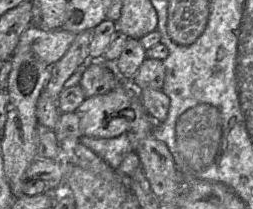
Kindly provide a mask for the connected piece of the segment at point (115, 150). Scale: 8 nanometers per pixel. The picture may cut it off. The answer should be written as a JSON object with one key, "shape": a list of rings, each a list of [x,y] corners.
{"shape":[[[126,133],[114,138],[81,136],[79,141],[96,155],[100,155],[113,170],[119,167],[128,153],[134,151]]]}

